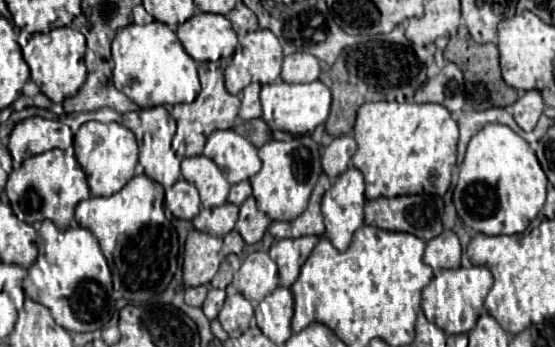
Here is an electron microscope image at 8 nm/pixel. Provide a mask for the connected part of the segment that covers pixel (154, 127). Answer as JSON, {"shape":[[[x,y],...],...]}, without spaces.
{"shape":[[[151,107],[151,109],[141,109],[141,111],[129,111],[121,115],[123,125],[129,127],[139,143],[139,163],[145,169],[145,175],[157,183],[161,183],[163,187],[173,185],[179,175],[181,175],[181,159],[175,155],[175,151],[171,149],[171,139],[175,135],[175,121],[169,115],[169,111],[165,107]]]}

